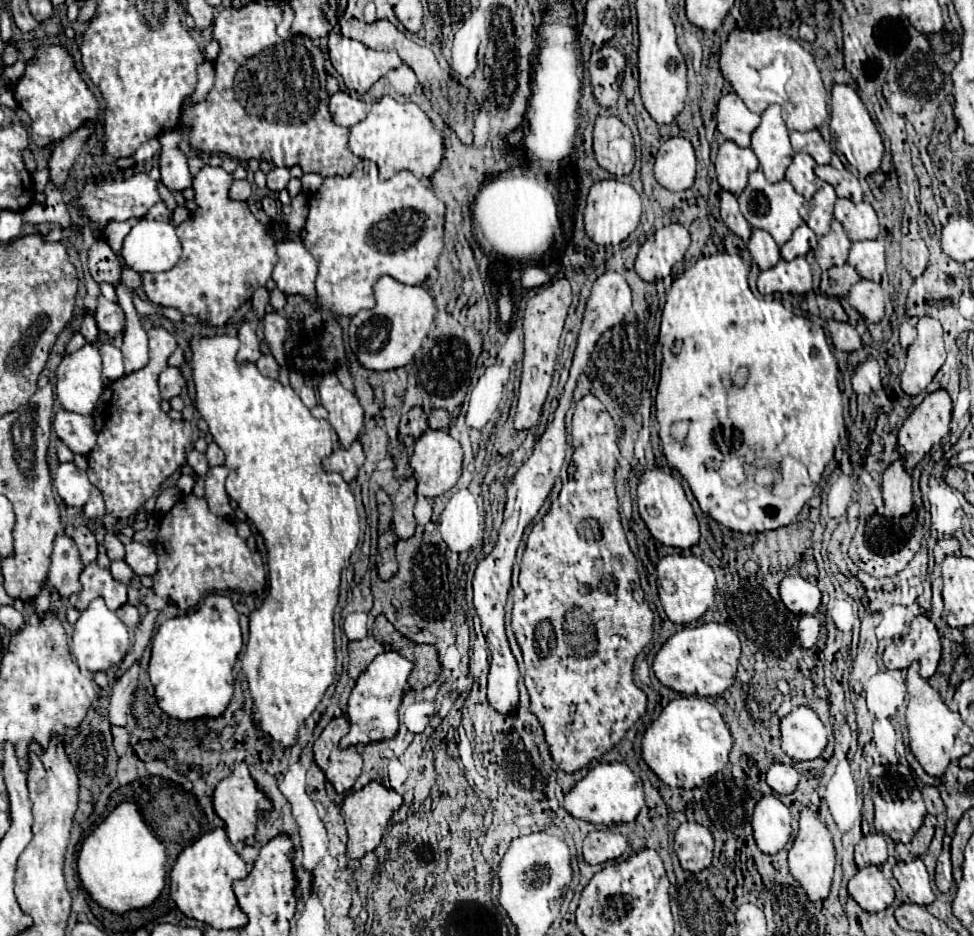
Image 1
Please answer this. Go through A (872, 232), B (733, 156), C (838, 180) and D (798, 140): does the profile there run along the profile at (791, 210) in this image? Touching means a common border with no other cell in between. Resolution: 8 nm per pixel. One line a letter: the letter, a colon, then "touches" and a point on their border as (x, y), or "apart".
A: apart
B: touches (747, 182)
C: apart
D: apart

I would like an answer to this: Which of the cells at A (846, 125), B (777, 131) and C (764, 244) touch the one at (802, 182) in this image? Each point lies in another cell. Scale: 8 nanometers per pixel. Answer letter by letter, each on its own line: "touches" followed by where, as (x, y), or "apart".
A: apart
B: touches (789, 165)
C: apart

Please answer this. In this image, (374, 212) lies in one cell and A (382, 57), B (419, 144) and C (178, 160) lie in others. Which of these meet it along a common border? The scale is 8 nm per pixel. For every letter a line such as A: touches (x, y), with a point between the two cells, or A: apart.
A: apart
B: touches (390, 176)
C: apart

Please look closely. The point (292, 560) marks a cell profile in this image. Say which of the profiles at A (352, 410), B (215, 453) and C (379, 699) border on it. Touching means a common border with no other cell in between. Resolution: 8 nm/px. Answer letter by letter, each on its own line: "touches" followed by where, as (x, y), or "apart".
A: touches (332, 427)
B: touches (221, 450)
C: apart

